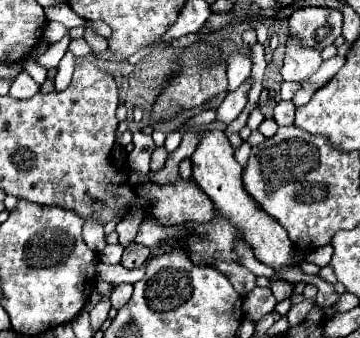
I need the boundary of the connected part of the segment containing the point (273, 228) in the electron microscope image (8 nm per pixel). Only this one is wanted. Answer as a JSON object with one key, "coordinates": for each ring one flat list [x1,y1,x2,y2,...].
{"coordinates":[[207,131,201,137,195,153,191,155,191,163,195,183,211,197,221,217,231,219,231,225,243,229,243,239,251,245,255,257,269,267,291,265,293,245,287,237,287,231,277,221,271,221,271,217,267,217,267,213,263,213,263,209,259,209,259,205,255,205,251,197,247,197,247,189,243,189,243,177,241,177,243,167,239,167,239,163,235,161,233,147,225,131]]}

